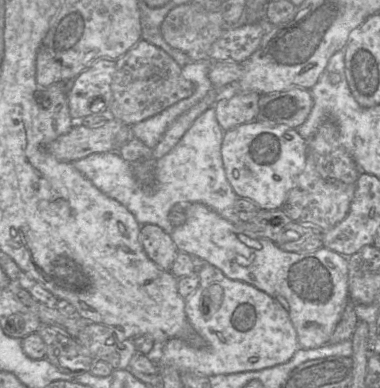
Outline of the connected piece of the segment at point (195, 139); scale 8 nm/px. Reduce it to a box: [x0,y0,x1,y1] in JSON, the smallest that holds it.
[72,106,242,234]

